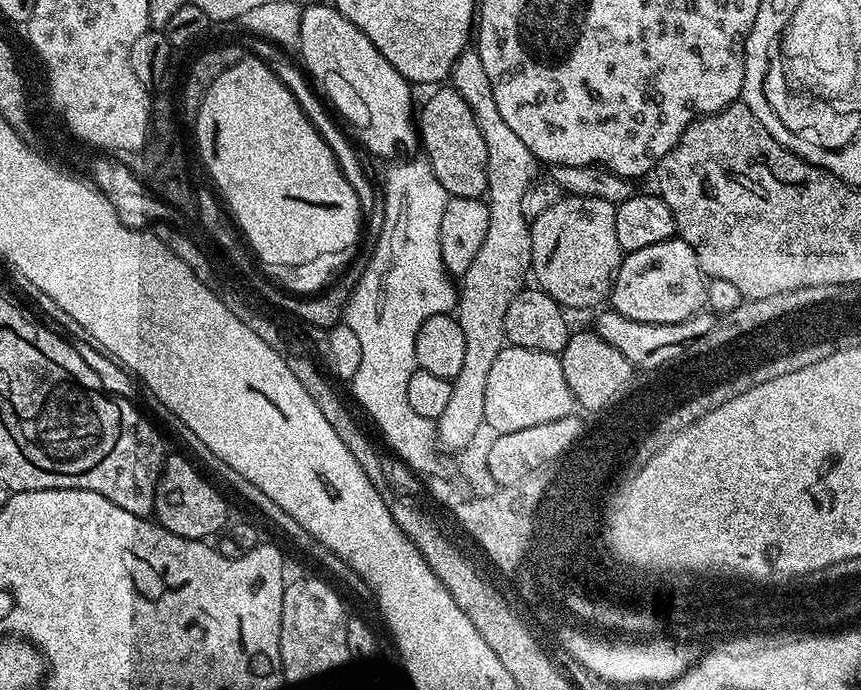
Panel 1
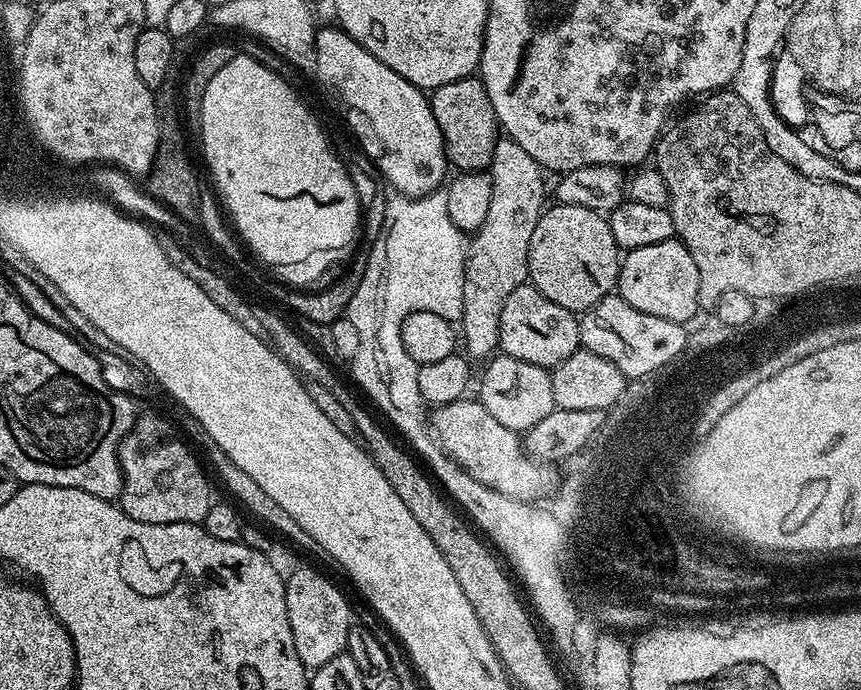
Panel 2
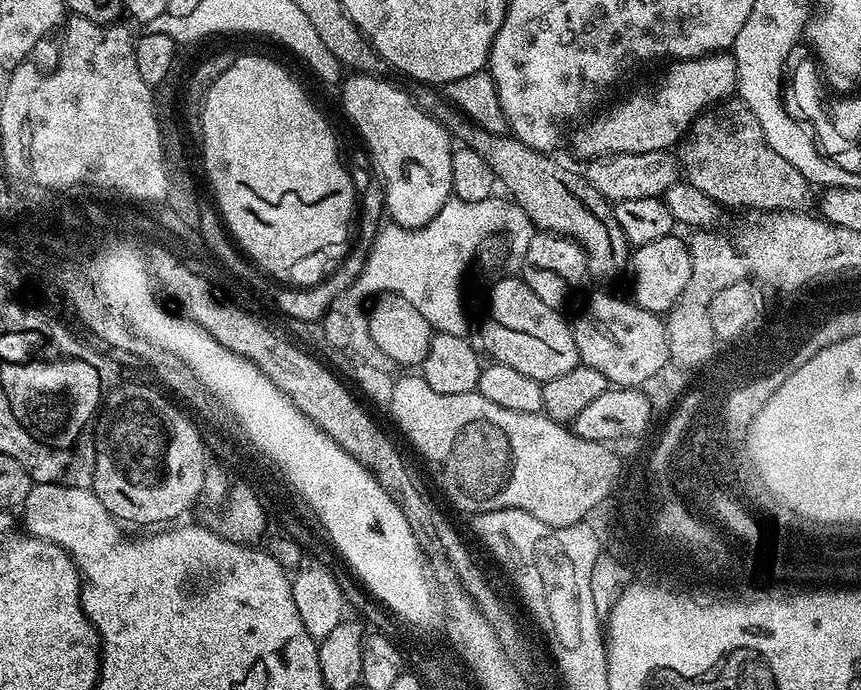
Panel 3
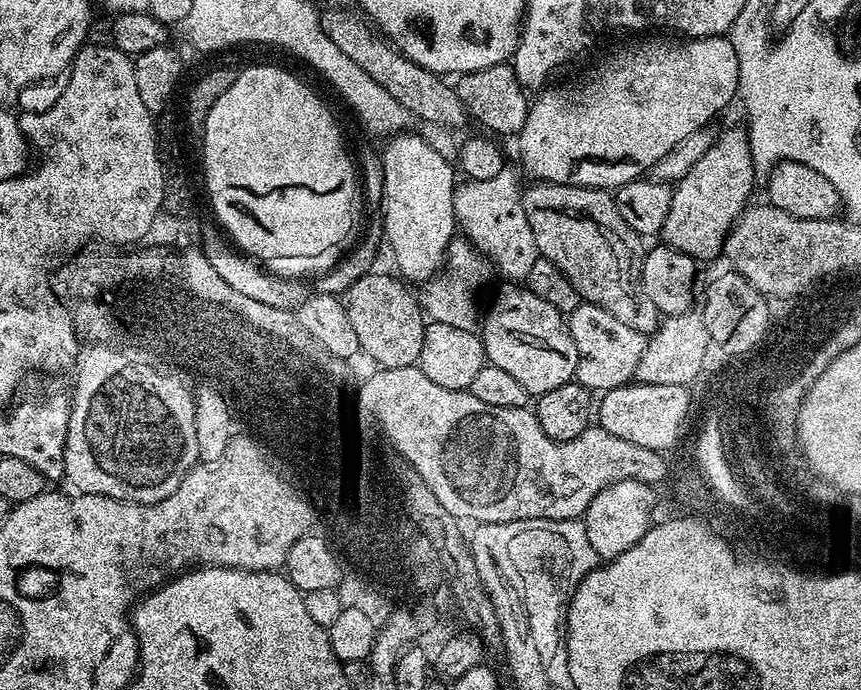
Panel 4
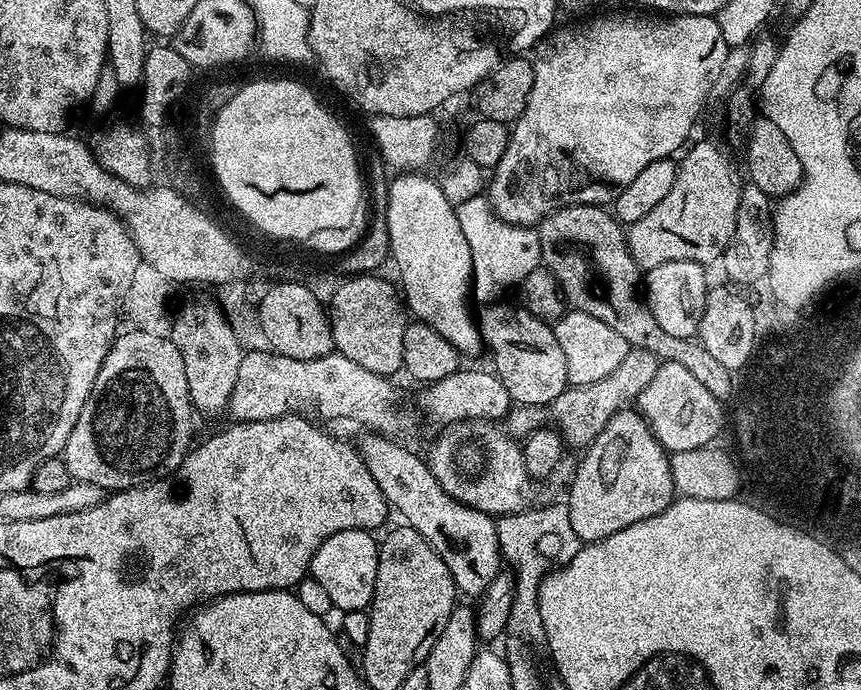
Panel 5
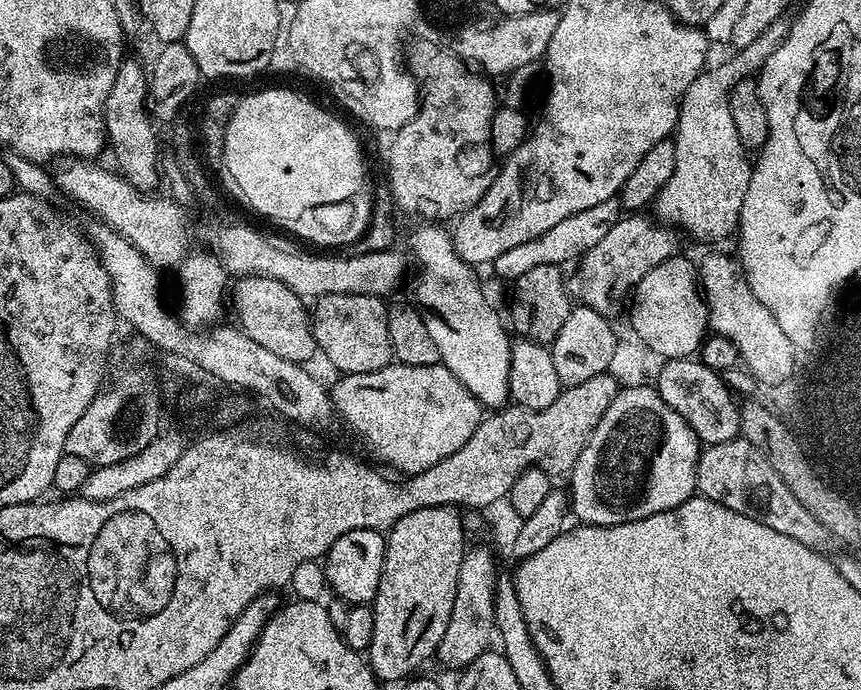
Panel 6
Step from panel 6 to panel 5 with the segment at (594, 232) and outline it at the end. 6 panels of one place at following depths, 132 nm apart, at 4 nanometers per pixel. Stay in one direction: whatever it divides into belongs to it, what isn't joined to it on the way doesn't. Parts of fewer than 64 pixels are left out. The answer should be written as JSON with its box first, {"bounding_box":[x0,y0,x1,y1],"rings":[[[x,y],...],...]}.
{"bounding_box":[456,195,541,304],"rings":[[[485,195],[475,196],[457,204],[456,217],[462,234],[471,252],[472,296],[480,304],[499,301],[510,288],[522,284],[534,269],[541,267],[541,241],[539,233],[532,228],[518,227],[516,224],[502,222],[493,214]]]}

